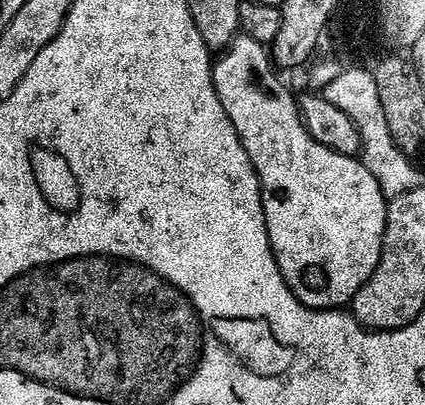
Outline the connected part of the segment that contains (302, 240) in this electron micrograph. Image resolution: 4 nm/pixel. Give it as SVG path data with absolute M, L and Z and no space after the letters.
M239 36L235 38L233 44L219 58L222 59L219 62L217 59L213 63L216 96L220 96L220 104L224 104L224 112L228 116L228 120L232 120L232 128L236 128L236 136L240 136L240 144L244 144L244 152L248 152L248 156L258 173L258 179L262 185L262 203L264 204L264 216L268 224L270 246L274 249L274 259L278 261L278 267L288 284L288 288L305 306L313 310L336 310L349 307L353 303L354 297L360 292L360 288L364 288L364 284L368 284L372 272L376 272L376 268L380 264L388 205L380 184L376 182L375 177L368 172L358 158L340 156L340 152L332 152L332 148L324 148L324 144L312 140L308 128L302 123L295 95L290 95L289 88L274 75L276 67L272 61L271 51L267 47L261 46L259 42L251 38Z

